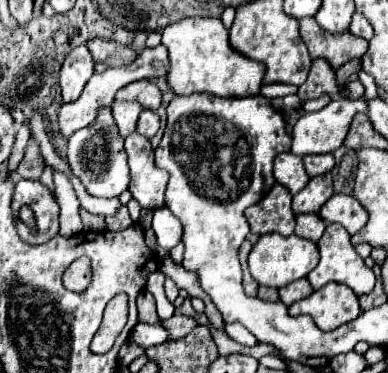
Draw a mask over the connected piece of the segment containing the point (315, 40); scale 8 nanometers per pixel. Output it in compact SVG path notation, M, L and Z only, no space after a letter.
M301 19L301 37L309 49L309 55L313 59L323 57L329 61L329 65L337 71L343 63L351 59L361 59L367 53L367 41L361 37L355 37L353 33L327 33L323 31L317 21L313 19Z

